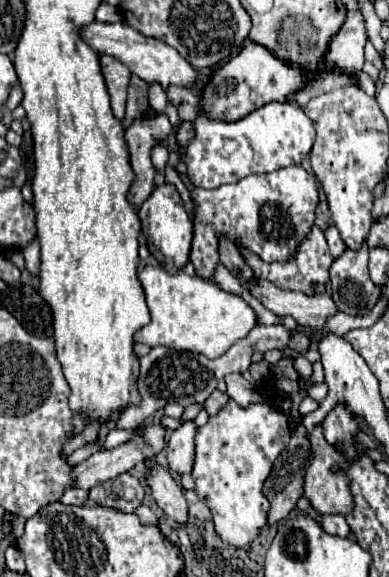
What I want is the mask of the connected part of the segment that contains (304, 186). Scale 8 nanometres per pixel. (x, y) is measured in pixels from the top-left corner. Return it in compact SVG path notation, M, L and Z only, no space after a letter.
M301 165L283 167L273 173L247 175L237 183L229 183L217 189L193 189L191 197L197 203L195 211L195 235L191 249L191 263L197 275L211 279L219 263L217 241L219 235L229 235L235 243L255 251L263 261L287 259L295 249L295 243L307 235L315 223L315 207L319 203L319 191L313 175Z

